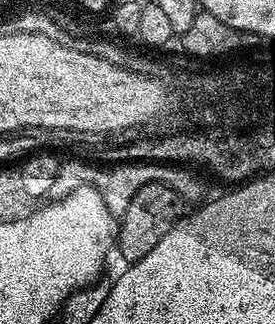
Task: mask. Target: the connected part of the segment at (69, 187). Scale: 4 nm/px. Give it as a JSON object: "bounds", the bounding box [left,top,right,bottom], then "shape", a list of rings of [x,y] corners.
{"bounds":[51,159,203,215],"shape":[[[82,159],[64,160],[59,166],[57,183],[53,183],[51,193],[56,198],[60,198],[64,197],[66,193],[72,193],[74,189],[84,187],[96,189],[105,199],[105,207],[109,207],[109,211],[116,215],[123,214],[125,207],[129,207],[129,199],[133,199],[133,195],[137,195],[137,191],[141,191],[141,187],[154,181],[160,181],[161,184],[176,189],[180,198],[187,203],[195,200],[198,202],[200,200],[198,197],[203,193],[202,183],[191,174],[194,172],[187,167],[176,167],[171,163],[115,163],[107,167],[111,169],[98,169],[97,166],[98,164],[88,163]]]}

